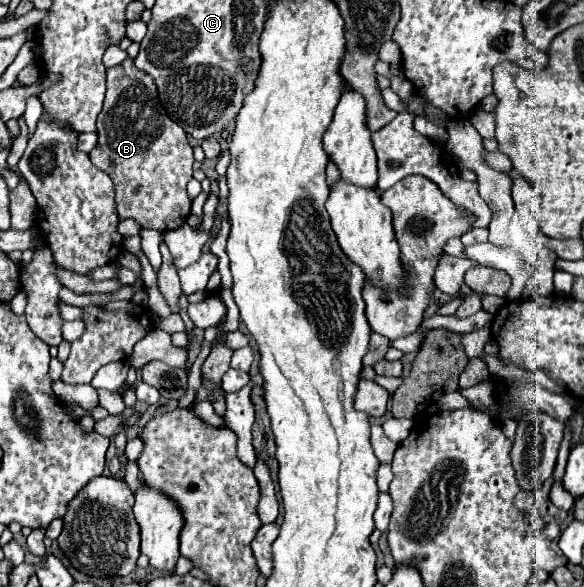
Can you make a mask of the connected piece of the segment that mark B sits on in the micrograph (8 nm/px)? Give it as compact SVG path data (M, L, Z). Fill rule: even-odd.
M128 57L114 69L106 71L108 75L108 91L104 99L104 109L98 115L98 145L90 151L90 159L96 167L106 171L114 181L116 191L116 211L120 219L134 219L142 227L170 231L178 229L186 223L190 215L190 199L186 195L186 183L192 179L194 155L188 143L186 133L180 125L176 125L168 113L164 111L154 79L140 71L134 65L134 59Z

